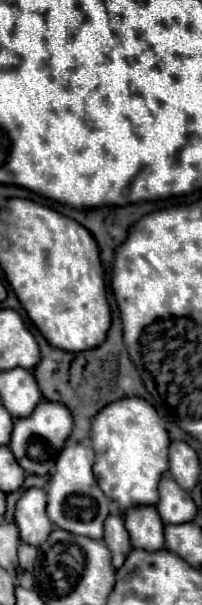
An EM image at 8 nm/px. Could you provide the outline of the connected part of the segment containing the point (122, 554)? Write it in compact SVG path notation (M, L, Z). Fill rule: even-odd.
M110 514L108 520L104 522L104 542L112 552L114 568L120 568L120 564L124 564L128 552L132 550L130 536L124 526L124 518L120 514Z

